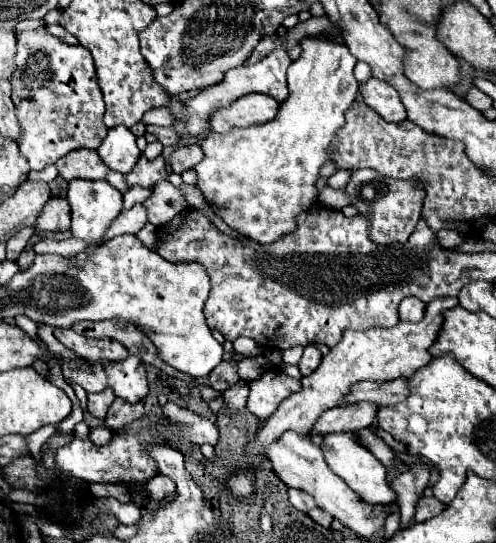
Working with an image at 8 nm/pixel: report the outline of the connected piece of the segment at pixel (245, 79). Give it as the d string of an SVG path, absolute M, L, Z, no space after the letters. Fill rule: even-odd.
M278 44L274 48L274 52L270 52L268 56L264 56L264 60L258 60L256 64L248 64L248 66L236 66L232 70L228 70L224 74L224 80L220 84L208 86L204 90L200 90L194 98L184 102L184 110L182 110L182 122L186 126L186 132L190 136L200 136L204 132L210 130L210 118L216 110L220 108L228 108L230 104L234 104L234 100L252 94L252 92L260 92L260 94L268 94L272 98L276 98L278 102L284 102L288 96L288 84L286 84L286 70L292 64L292 58L286 50L284 44Z

